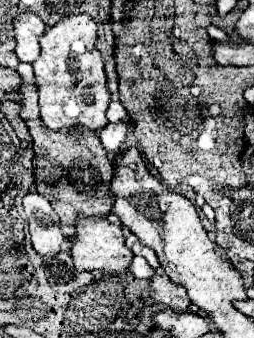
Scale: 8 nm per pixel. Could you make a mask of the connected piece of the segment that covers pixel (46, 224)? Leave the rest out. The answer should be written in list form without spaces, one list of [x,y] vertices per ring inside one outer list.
[[[28,192],[22,200],[22,206],[26,212],[34,250],[42,256],[58,254],[64,242],[64,234],[60,230],[58,216],[54,214],[50,202],[38,192]]]

